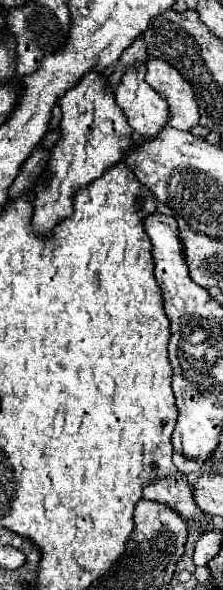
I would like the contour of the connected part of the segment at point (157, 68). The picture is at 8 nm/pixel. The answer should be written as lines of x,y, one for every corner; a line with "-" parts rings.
150,58
146,62
146,82
168,102
168,124
172,128
190,130
198,124
200,110
194,98
194,90
174,66
160,58

